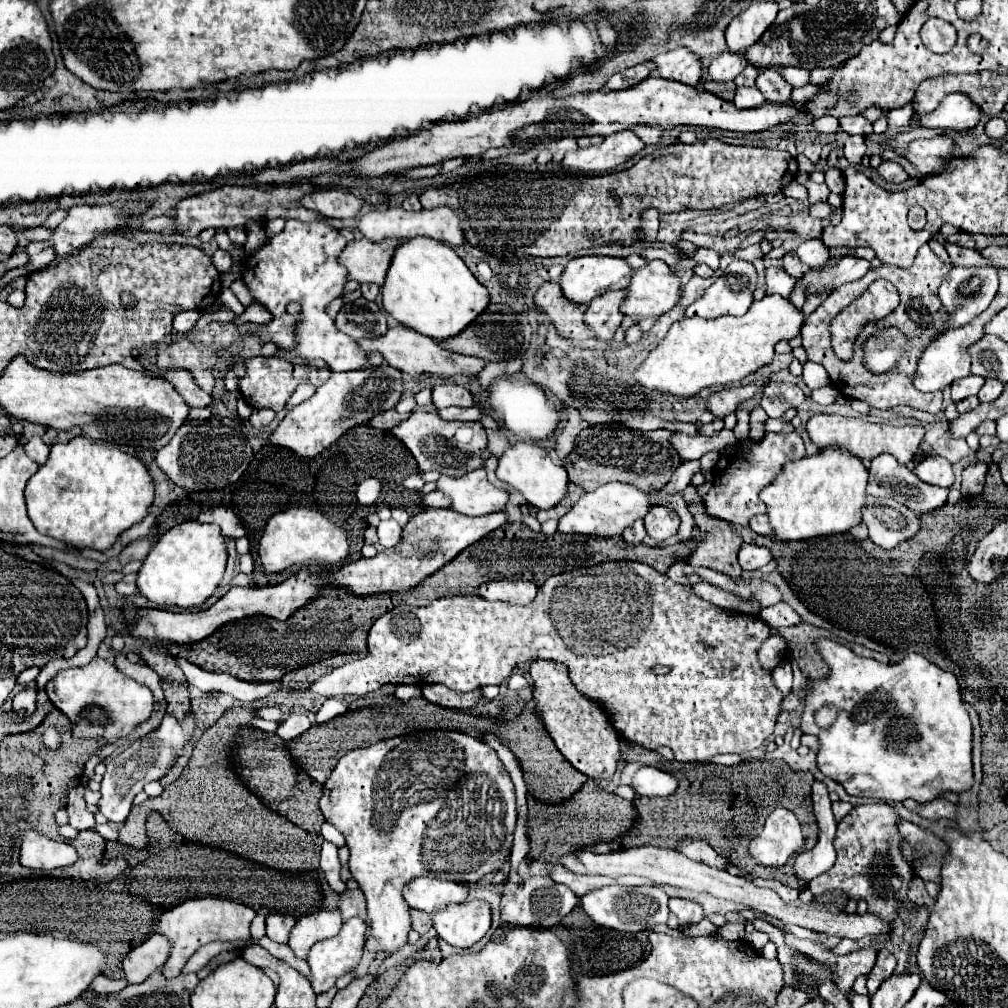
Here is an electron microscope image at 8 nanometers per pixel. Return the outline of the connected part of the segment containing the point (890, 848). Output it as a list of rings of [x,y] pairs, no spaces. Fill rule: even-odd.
[[[854,805],[854,809],[838,823],[838,833],[834,839],[838,859],[834,867],[812,879],[808,885],[812,895],[842,891],[854,901],[864,899],[868,903],[868,911],[884,919],[886,925],[890,925],[890,931],[878,935],[880,943],[890,941],[894,923],[900,921],[900,907],[908,895],[910,879],[914,877],[906,859],[902,859],[902,851],[898,851],[898,843],[902,843],[902,835],[898,831],[900,821],[902,819],[898,815],[898,809],[892,805]]]

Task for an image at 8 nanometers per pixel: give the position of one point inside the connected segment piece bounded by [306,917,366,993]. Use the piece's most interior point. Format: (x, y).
(329, 959)

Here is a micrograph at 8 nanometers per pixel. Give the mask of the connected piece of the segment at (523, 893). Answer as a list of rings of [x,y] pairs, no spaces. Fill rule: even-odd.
[[[510,875],[508,883],[504,885],[502,901],[500,901],[500,911],[502,911],[502,921],[520,925],[520,927],[530,927],[530,929],[552,929],[562,923],[562,919],[574,909],[578,903],[576,895],[560,883],[554,883],[550,877],[518,877]]]

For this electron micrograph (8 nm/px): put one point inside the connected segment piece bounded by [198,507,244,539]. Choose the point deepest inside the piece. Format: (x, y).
(228, 522)

